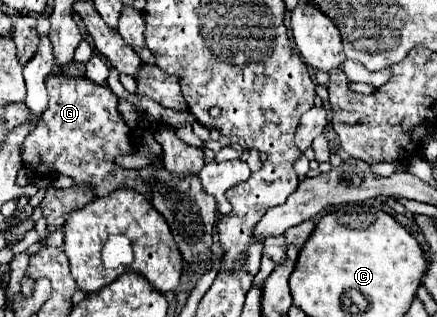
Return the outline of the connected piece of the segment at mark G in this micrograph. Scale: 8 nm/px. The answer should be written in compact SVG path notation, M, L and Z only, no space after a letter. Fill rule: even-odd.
M62 73L62 75L48 75L46 89L50 95L48 109L40 115L38 127L34 127L34 131L26 137L26 143L22 145L22 163L26 171L32 175L42 175L42 177L46 177L48 173L68 175L72 177L74 185L90 183L92 193L96 197L106 197L120 187L128 187L142 193L146 199L152 199L150 185L140 177L140 173L136 169L124 169L116 165L114 161L120 155L136 153L136 147L132 145L132 129L126 125L118 109L118 97L110 91L110 87L98 85L86 77L68 77L66 73Z

